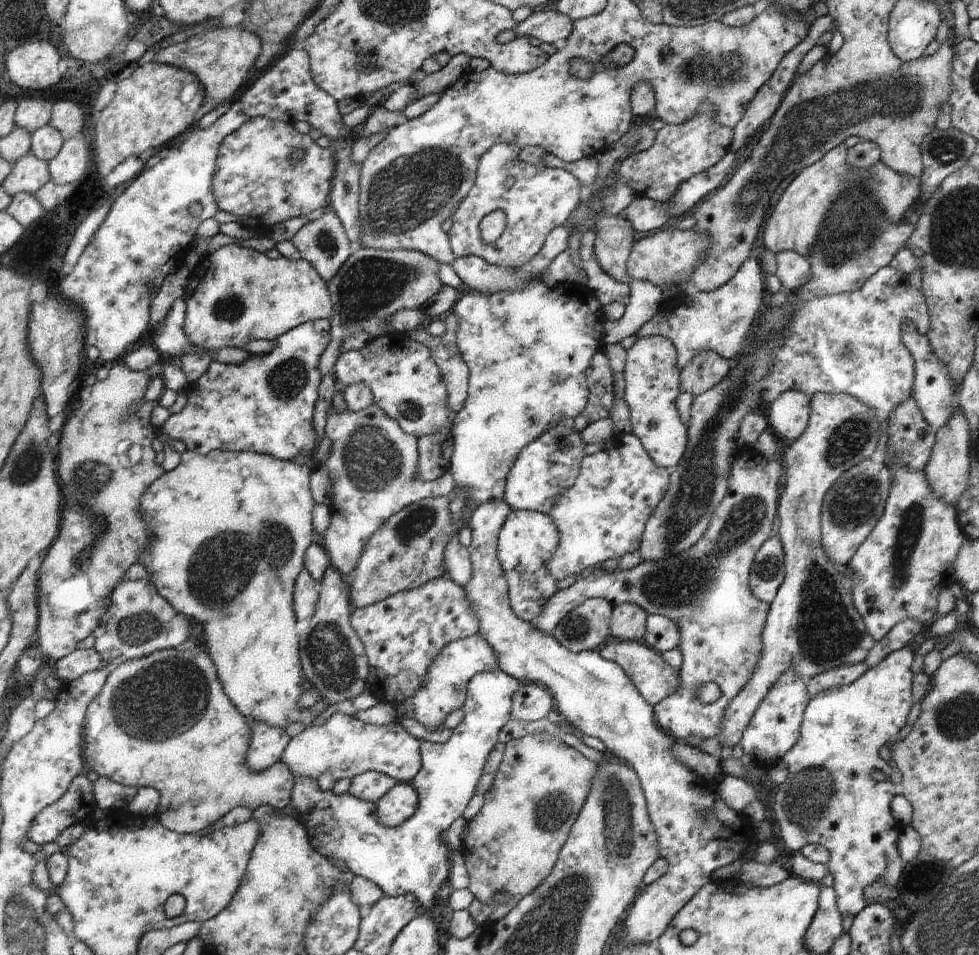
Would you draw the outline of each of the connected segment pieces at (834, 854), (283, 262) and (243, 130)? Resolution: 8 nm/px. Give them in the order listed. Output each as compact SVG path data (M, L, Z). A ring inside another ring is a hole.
M906 646L904 648L901 648L900 650L891 652L880 664L877 664L874 667L870 667L858 680L855 680L852 684L839 686L838 688L828 688L828 690L822 690L820 691L820 694L816 694L814 698L810 698L808 701L808 704L806 704L806 708L803 714L803 719L801 722L801 729L800 729L800 740L788 751L786 754L783 754L783 761L786 762L787 771L788 771L788 778L779 785L778 791L776 793L776 796L774 796L774 802L772 803L772 810L774 810L774 820L776 820L776 824L778 824L778 828L780 828L780 836L782 836L782 842L784 842L784 846L787 849L787 855L788 850L790 850L790 855L796 852L799 852L801 850L805 850L808 847L814 845L814 844L820 844L820 846L824 846L828 852L830 852L830 862L827 863L830 876L832 876L833 880L833 888L836 892L836 900L837 900L837 906L838 910L840 911L840 914L850 914L850 916L856 916L858 912L862 912L864 908L866 908L866 900L864 900L863 892L865 886L870 886L872 882L876 882L876 880L880 880L880 882L884 882L884 884L888 884L888 886L896 886L898 884L898 881L900 880L900 874L902 874L902 868L905 866L904 860L900 858L900 852L898 852L898 836L900 836L900 832L902 832L902 824L899 823L894 816L892 816L891 812L891 800L895 797L894 794L894 783L890 780L890 774L892 773L892 766L888 763L888 759L886 759L886 749L888 747L888 742L892 742L892 738L896 737L896 734L906 726L906 720L908 717L908 712L910 712L910 708L913 705L912 702L912 678L913 678L913 672L912 672L912 652L910 649Z
M234 244L222 246L216 252L202 257L199 266L191 273L182 298L186 306L184 334L190 344L208 351L227 347L242 349L244 344L252 340L272 341L307 321L329 320L333 312L327 283L306 260L284 257L271 260L264 253Z
M257 117L232 132L218 150L217 172L213 175L213 194L222 219L236 220L250 228L257 237L271 234L275 224L290 218L329 208L329 194L335 174L335 154L331 148L324 149L307 134L300 134L289 123ZM297 148L305 150L303 162L291 162L290 155Z

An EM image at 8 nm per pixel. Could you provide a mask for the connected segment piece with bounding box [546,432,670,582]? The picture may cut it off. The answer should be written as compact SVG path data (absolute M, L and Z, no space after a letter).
M616 433L610 444L606 448L594 453L594 455L583 456L581 460L580 472L571 486L562 492L558 502L552 506L550 518L556 524L558 530L558 548L552 554L548 566L550 576L560 582L568 576L580 578L580 572L590 568L590 566L600 566L604 560L614 560L624 554L630 554L640 548L645 524L650 515L670 484L670 470L654 464L648 453L642 448L640 440L634 434Z

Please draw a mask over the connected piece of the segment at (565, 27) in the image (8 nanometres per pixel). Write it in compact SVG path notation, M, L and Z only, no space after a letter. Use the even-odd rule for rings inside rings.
M540 10L517 24L516 37L529 36L542 43L562 44L571 33L571 20L561 12Z

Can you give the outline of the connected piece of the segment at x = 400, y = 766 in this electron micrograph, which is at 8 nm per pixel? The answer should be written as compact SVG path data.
M336 711L321 725L305 728L290 739L282 753L282 762L288 766L293 778L317 780L322 774L330 774L334 782L351 779L368 771L384 773L397 783L411 783L421 768L422 741L410 735L399 720L374 726L356 717Z

